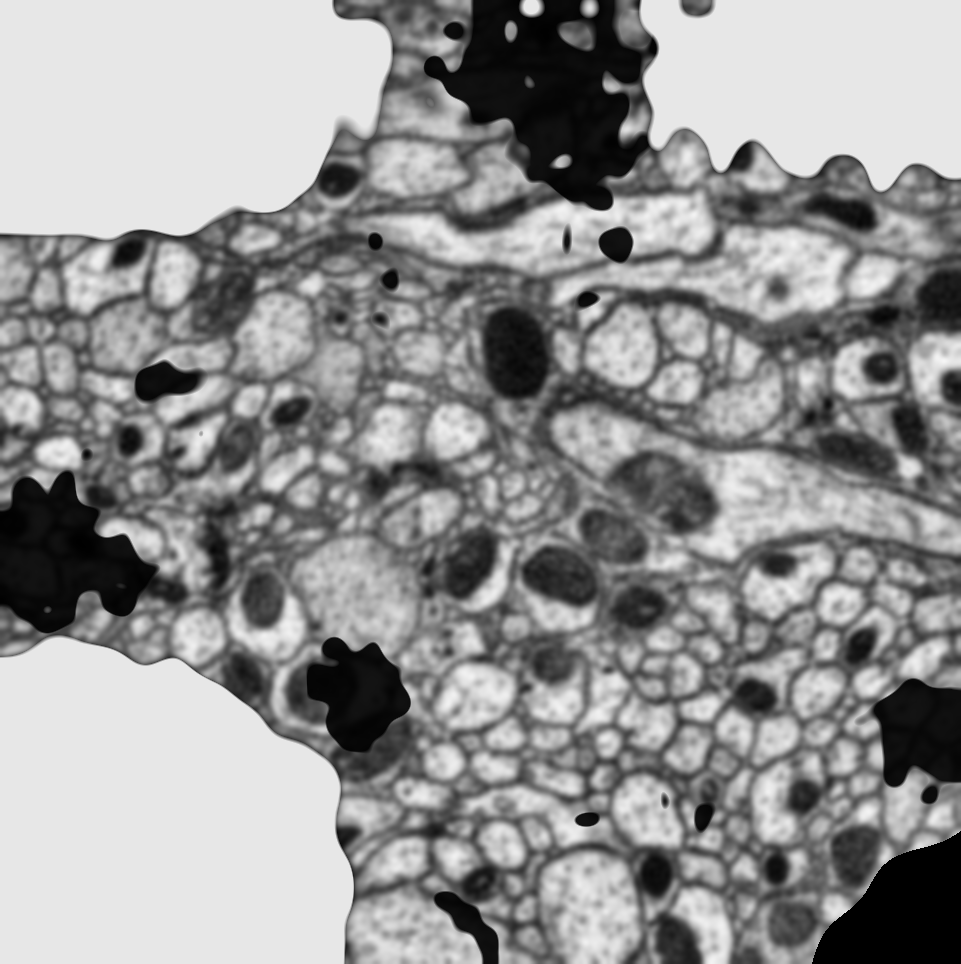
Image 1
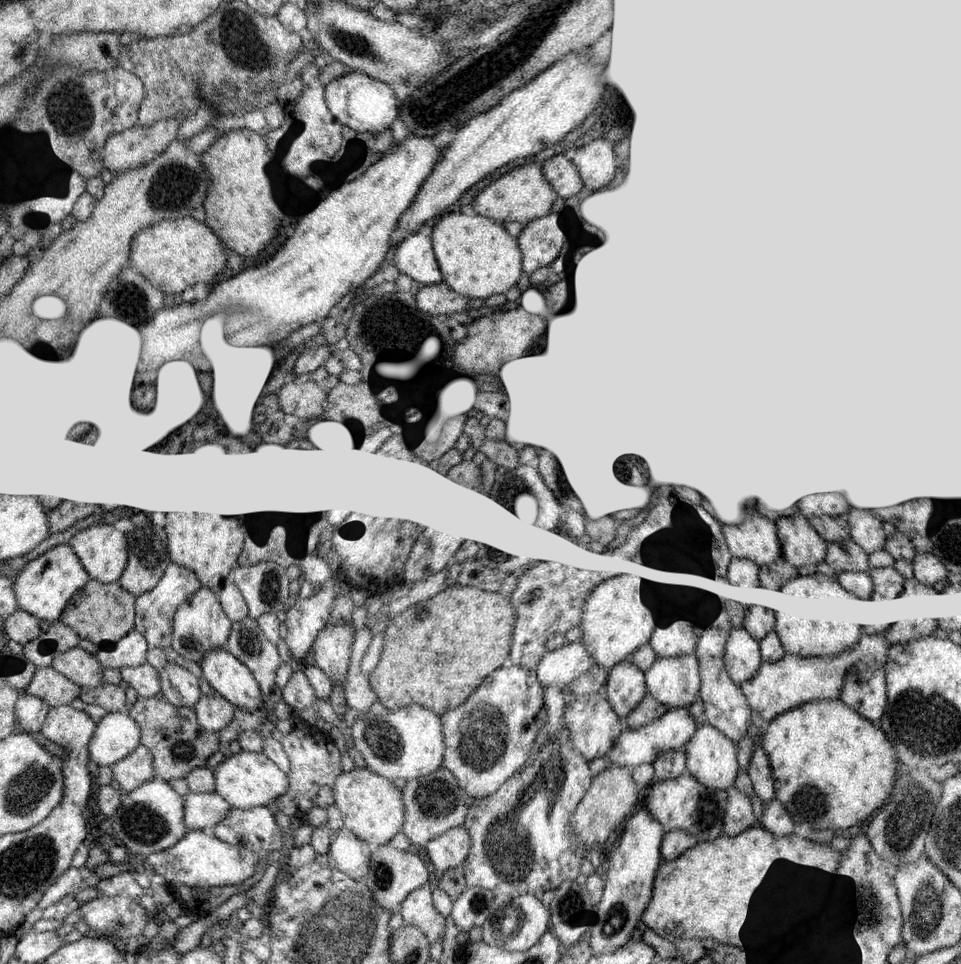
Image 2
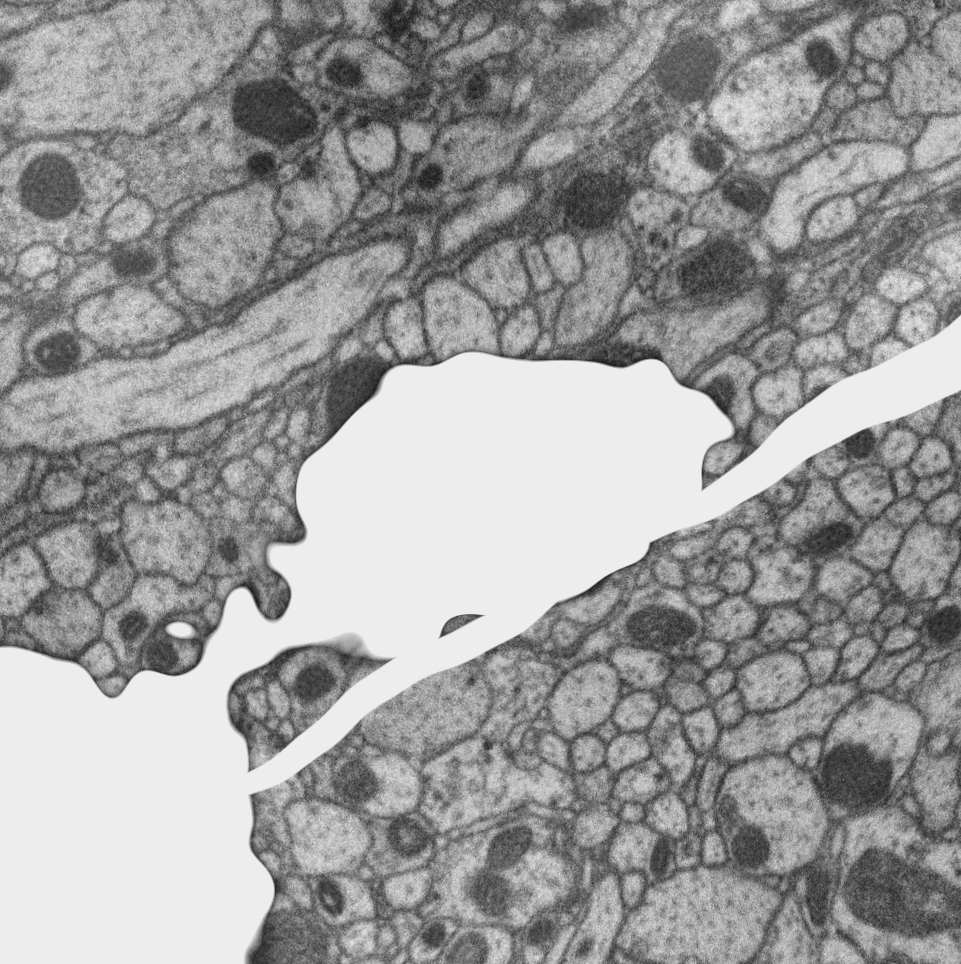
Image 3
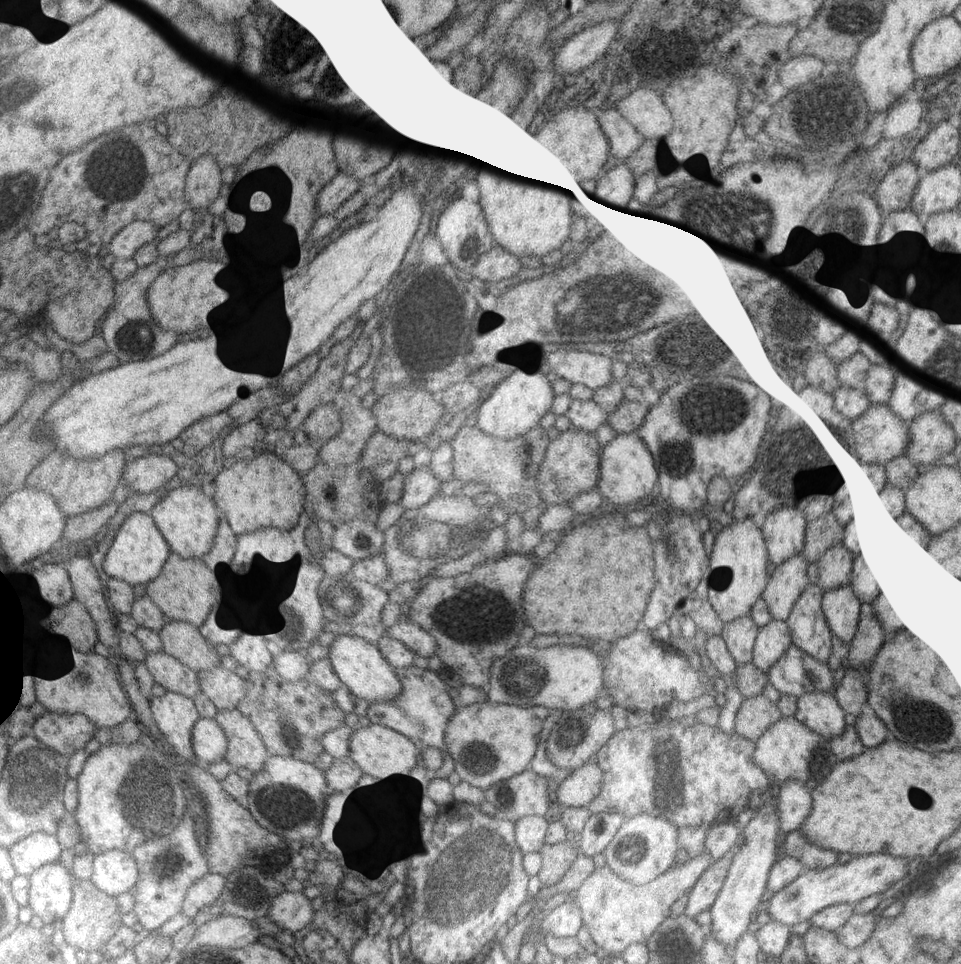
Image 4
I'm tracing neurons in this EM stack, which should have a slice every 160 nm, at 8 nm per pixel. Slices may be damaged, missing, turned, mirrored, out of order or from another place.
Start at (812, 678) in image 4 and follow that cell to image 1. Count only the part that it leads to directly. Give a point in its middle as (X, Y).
(414, 792)

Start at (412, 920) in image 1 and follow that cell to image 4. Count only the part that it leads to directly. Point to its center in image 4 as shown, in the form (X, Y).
(897, 799)

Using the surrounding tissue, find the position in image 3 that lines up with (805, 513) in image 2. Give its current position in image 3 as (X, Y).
(802, 597)

